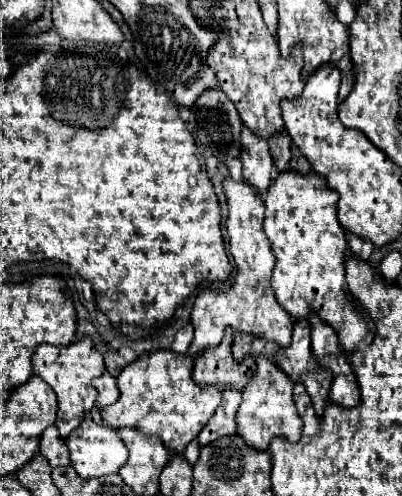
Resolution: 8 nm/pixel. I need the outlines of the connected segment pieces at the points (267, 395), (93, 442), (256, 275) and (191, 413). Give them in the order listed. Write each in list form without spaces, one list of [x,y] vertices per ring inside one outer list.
[[[259,356],[255,358],[257,368],[251,372],[249,382],[243,388],[243,400],[237,410],[237,432],[245,438],[245,442],[253,448],[267,450],[271,436],[287,436],[289,440],[299,440],[303,430],[303,420],[297,412],[293,400],[293,380],[285,372],[279,372],[271,360]]]
[[[87,412],[83,422],[79,424],[79,428],[75,428],[67,438],[65,444],[69,448],[71,454],[71,466],[77,470],[79,476],[83,478],[97,478],[97,476],[107,476],[107,474],[115,474],[125,462],[127,462],[127,448],[121,442],[121,438],[117,436],[115,430],[107,428],[107,426],[99,426],[91,420],[91,414]]]
[[[227,176],[223,180],[223,190],[229,204],[229,218],[227,218],[227,234],[231,244],[229,250],[235,258],[237,274],[233,284],[229,282],[211,284],[203,292],[199,292],[191,312],[191,322],[195,328],[195,336],[189,348],[191,356],[197,356],[197,352],[203,352],[205,348],[219,344],[227,326],[263,336],[281,346],[291,344],[291,334],[293,334],[293,318],[287,316],[287,312],[279,306],[279,302],[275,300],[275,292],[271,288],[271,272],[273,272],[275,256],[271,252],[271,242],[263,232],[265,204],[259,192],[245,180],[237,182],[231,176]]]
[[[155,350],[145,356],[139,356],[135,362],[127,364],[121,374],[117,376],[117,386],[119,386],[119,400],[111,406],[107,406],[101,416],[107,424],[121,428],[121,426],[133,426],[139,428],[147,436],[159,436],[163,444],[169,450],[185,450],[185,446],[201,432],[203,424],[213,416],[215,408],[219,406],[221,400],[221,390],[215,386],[199,386],[191,380],[191,368],[193,368],[195,358],[189,354],[177,354],[173,350]]]

